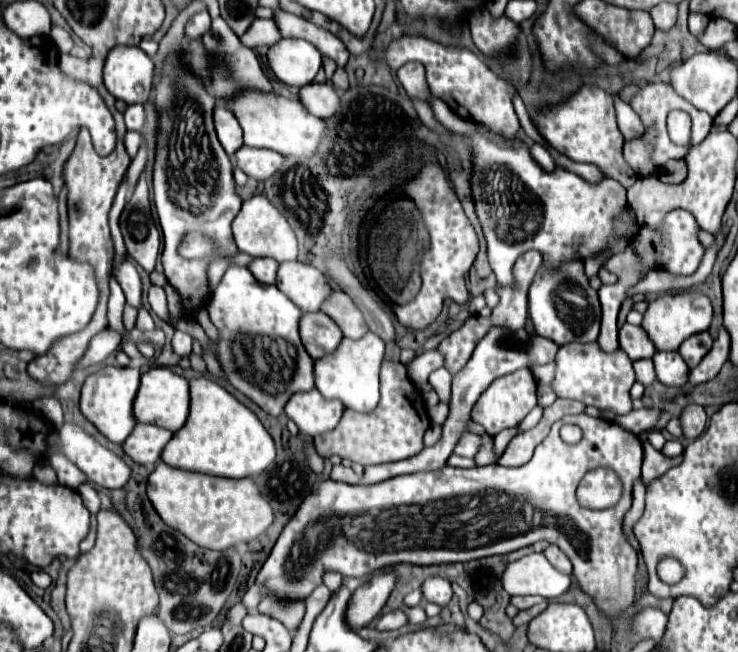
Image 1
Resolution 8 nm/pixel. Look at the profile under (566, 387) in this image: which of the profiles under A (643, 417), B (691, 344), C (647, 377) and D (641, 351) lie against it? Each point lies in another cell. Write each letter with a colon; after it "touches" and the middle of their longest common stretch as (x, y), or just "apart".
A: touches (624, 413)
B: apart
C: touches (634, 371)
D: touches (626, 353)

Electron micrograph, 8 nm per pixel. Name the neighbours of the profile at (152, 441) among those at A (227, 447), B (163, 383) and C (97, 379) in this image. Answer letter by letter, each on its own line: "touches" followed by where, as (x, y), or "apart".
A: touches (167, 443)
B: touches (157, 425)
C: touches (130, 434)

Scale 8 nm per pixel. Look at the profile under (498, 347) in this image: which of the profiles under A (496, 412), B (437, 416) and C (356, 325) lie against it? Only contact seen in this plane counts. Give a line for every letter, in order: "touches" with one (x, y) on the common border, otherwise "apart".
A: touches (490, 384)
B: touches (448, 413)
C: apart

